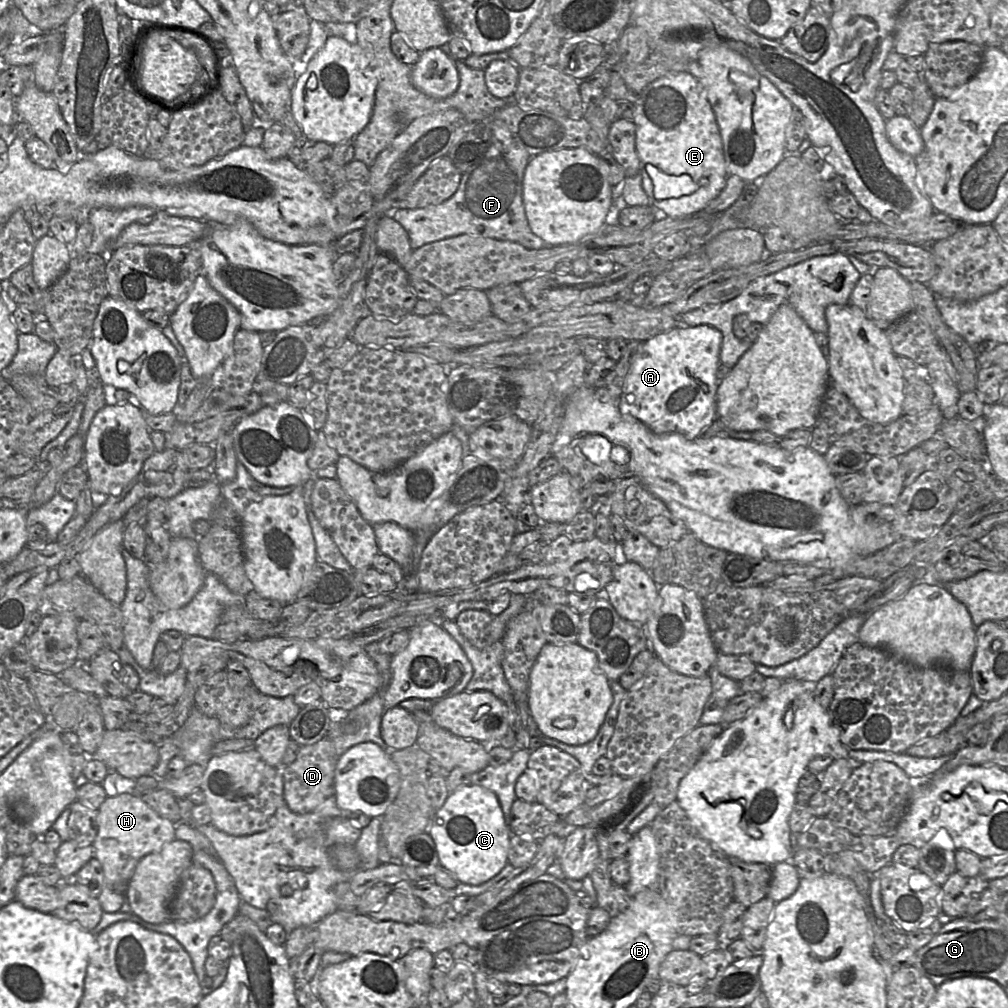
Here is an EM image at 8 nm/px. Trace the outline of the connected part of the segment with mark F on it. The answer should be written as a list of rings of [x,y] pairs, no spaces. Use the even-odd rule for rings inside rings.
[[[489,117],[481,122],[487,122],[491,131],[490,144],[484,155],[462,173],[459,186],[450,198],[438,205],[429,205],[417,209],[397,209],[387,215],[406,230],[413,250],[425,244],[461,234],[517,242],[528,249],[550,247],[530,229],[522,199],[524,171],[532,156],[517,143],[503,121]]]

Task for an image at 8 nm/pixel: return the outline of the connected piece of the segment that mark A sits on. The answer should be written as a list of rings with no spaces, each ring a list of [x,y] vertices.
[[[682,323],[643,342],[618,400],[620,413],[635,418],[655,434],[679,433],[689,440],[700,437],[717,417],[716,370],[721,343],[718,329]]]

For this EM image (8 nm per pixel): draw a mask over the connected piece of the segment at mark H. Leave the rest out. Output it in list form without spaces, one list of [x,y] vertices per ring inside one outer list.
[[[129,789],[104,800],[97,810],[97,836],[93,842],[94,858],[102,865],[103,888],[98,896],[102,910],[120,911],[133,872],[146,855],[159,851],[175,839],[176,824],[159,816],[141,798]]]

